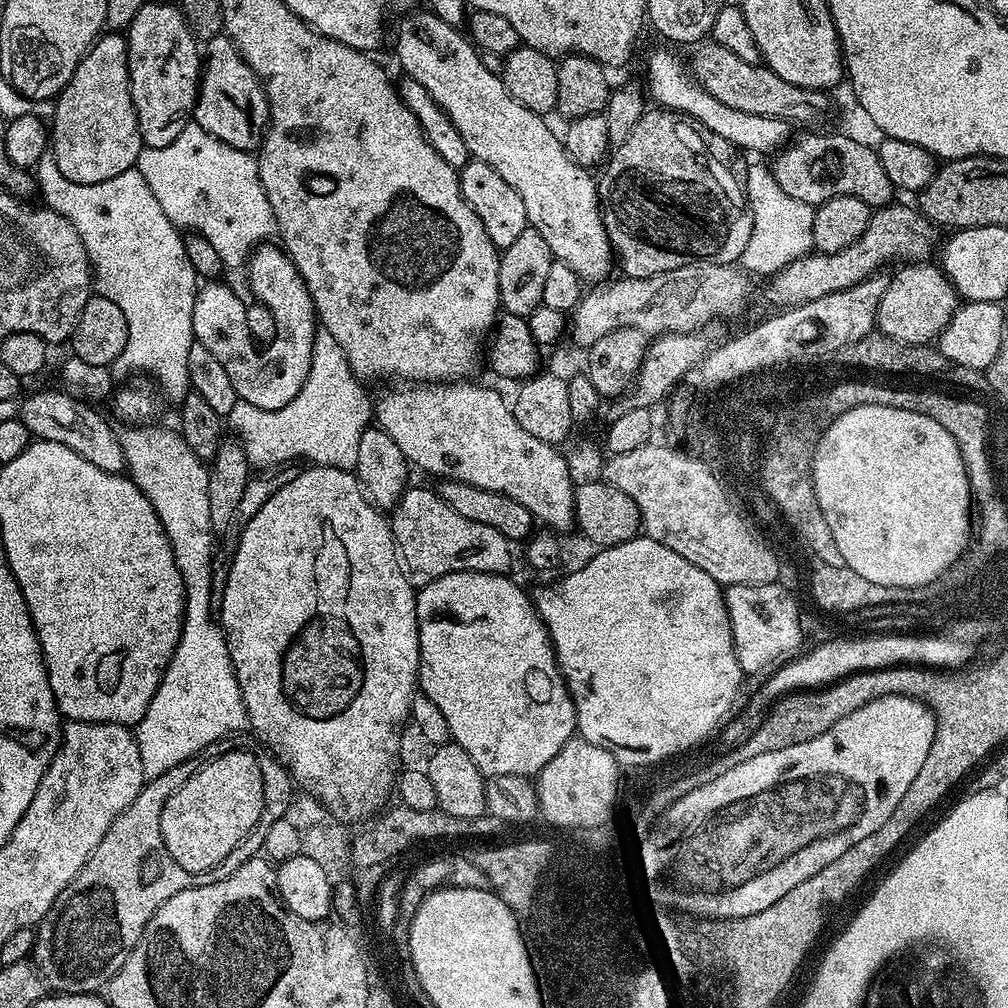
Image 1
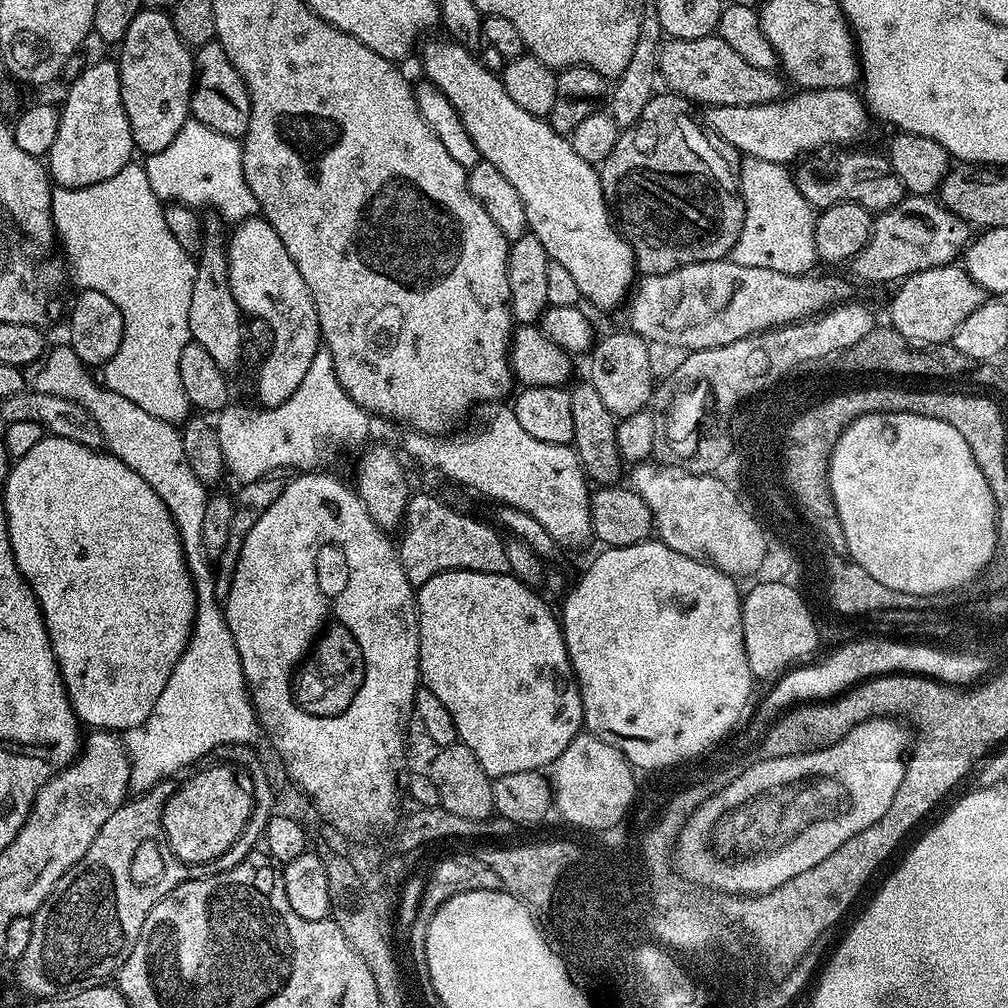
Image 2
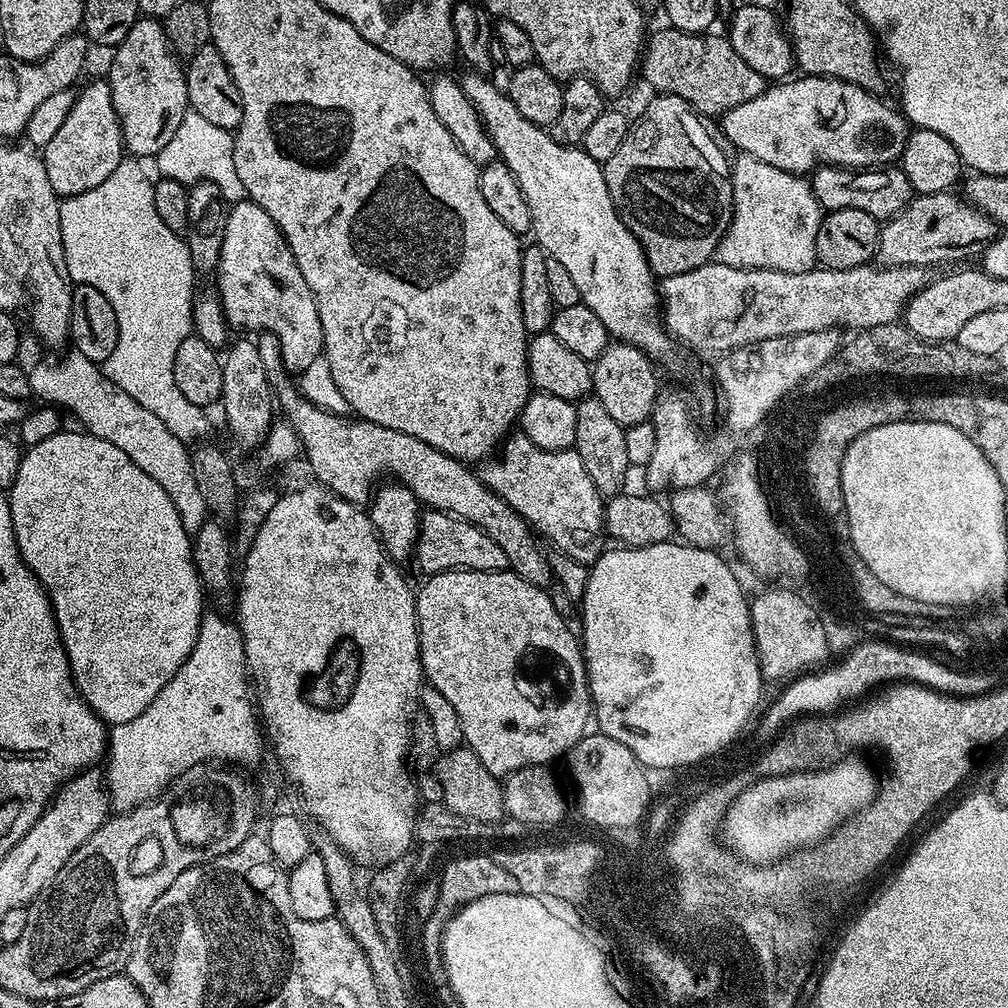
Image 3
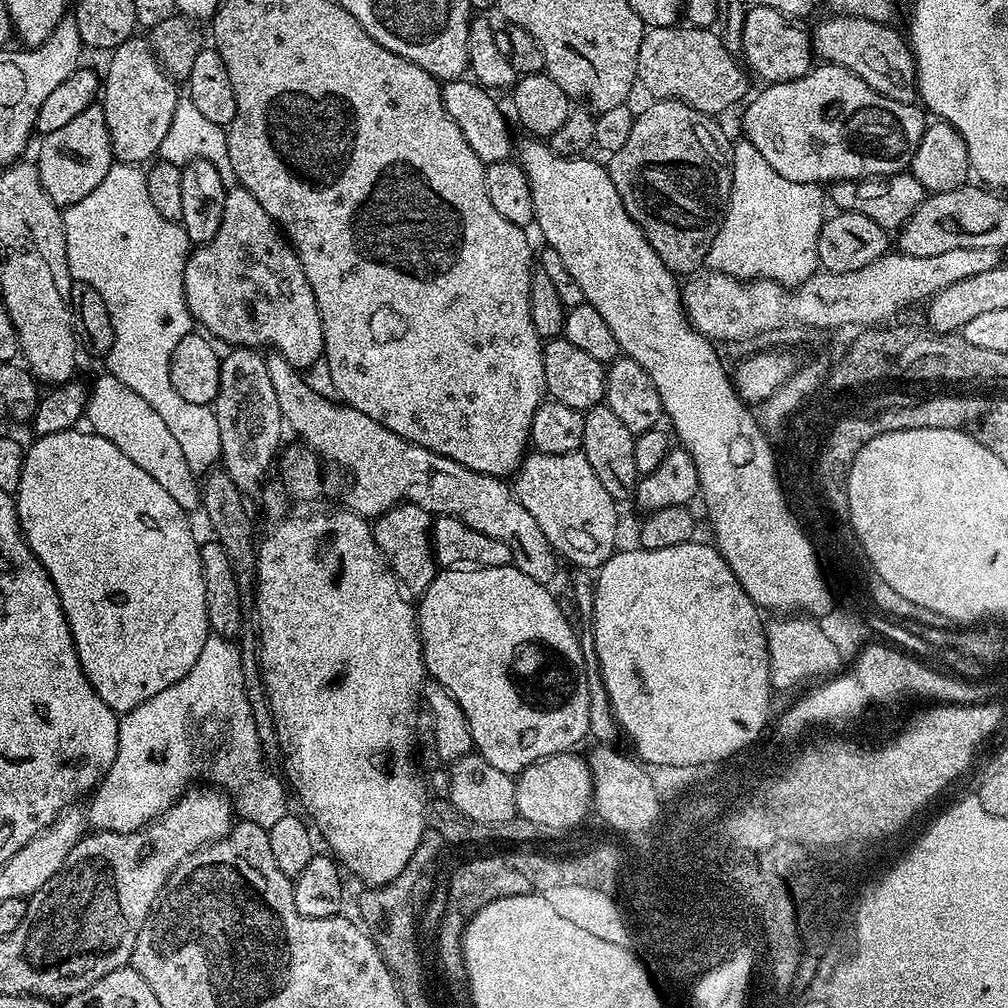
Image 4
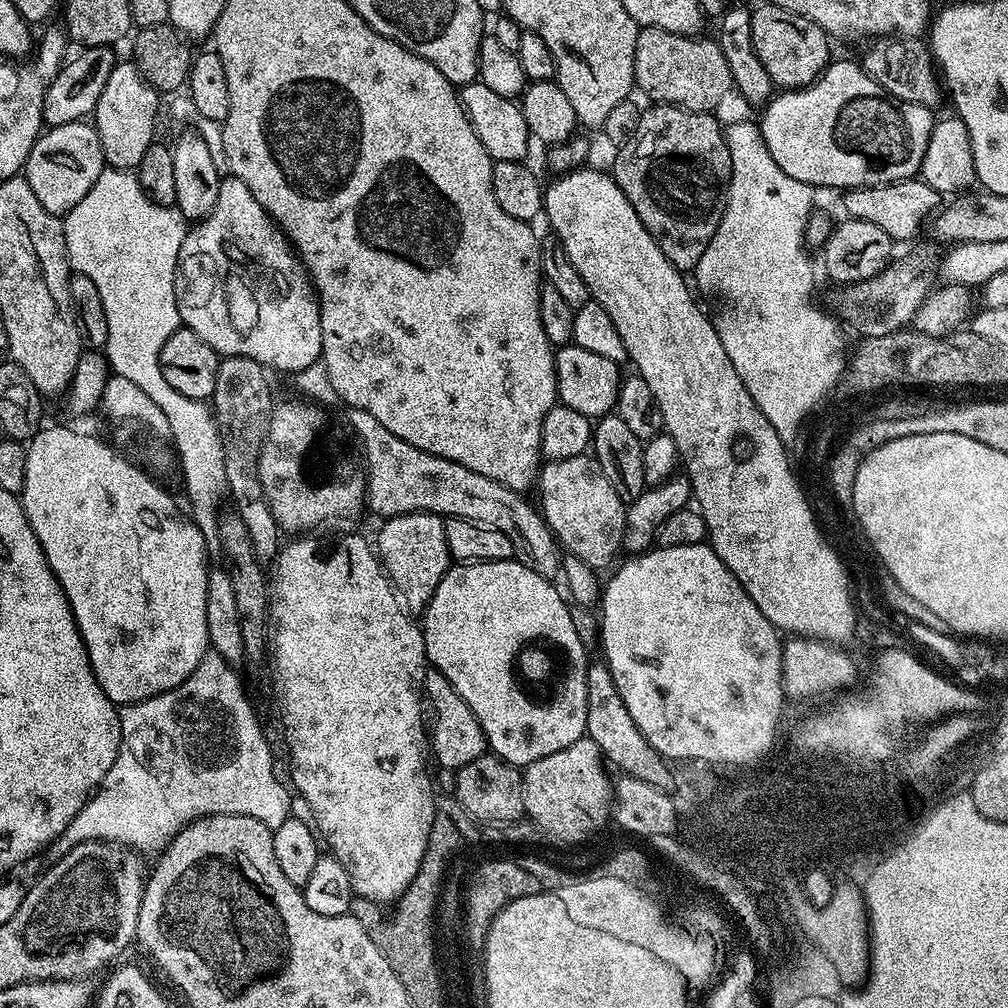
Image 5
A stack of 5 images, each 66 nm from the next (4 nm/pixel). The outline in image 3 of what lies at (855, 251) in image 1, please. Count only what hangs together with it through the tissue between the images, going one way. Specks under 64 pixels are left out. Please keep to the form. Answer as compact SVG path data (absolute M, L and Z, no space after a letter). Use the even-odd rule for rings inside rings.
M949 190L925 196L913 195L911 202L889 220L883 221L876 247L875 259L889 268L918 266L935 269L936 264L952 266L955 260L968 256L975 250L976 244L987 246L996 239L998 225L965 200L963 195Z

